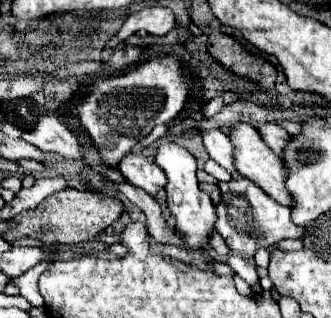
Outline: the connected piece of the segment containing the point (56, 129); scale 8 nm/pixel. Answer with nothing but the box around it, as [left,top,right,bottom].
[22,113,83,159]

